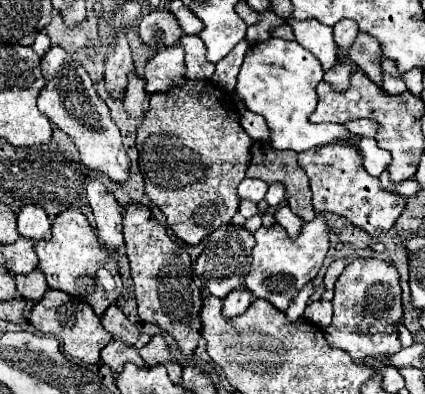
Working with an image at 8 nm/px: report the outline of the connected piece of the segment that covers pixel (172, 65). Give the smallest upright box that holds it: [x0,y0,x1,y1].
[146,46,186,94]

